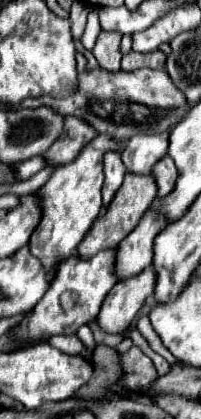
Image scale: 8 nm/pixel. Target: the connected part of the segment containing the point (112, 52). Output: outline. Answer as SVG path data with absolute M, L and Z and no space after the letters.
M101 29L95 47L93 47L93 55L97 57L99 65L107 71L119 71L121 67L121 35L119 33L105 33Z

